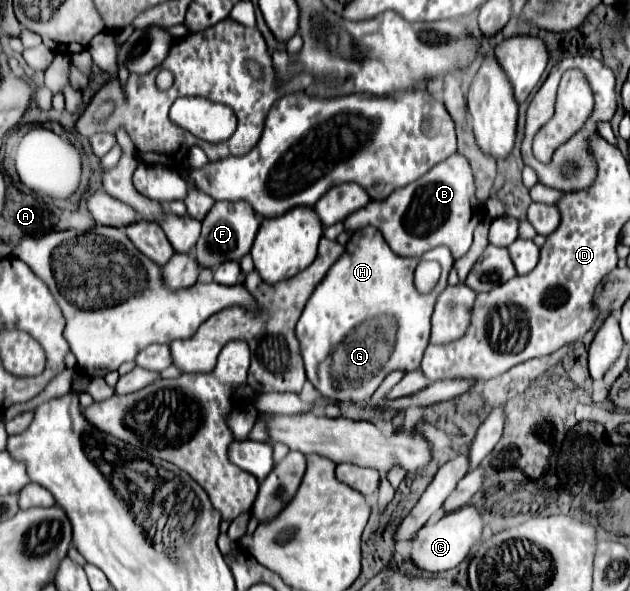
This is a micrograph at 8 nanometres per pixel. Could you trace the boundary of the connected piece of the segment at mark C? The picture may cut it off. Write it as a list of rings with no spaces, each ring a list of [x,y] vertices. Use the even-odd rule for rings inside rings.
[[[466,506],[460,510],[454,510],[450,514],[444,514],[438,522],[426,524],[422,530],[418,530],[416,538],[412,540],[412,552],[410,560],[416,568],[424,572],[444,572],[450,568],[456,568],[470,552],[470,548],[480,540],[482,536],[482,516],[476,508]]]

